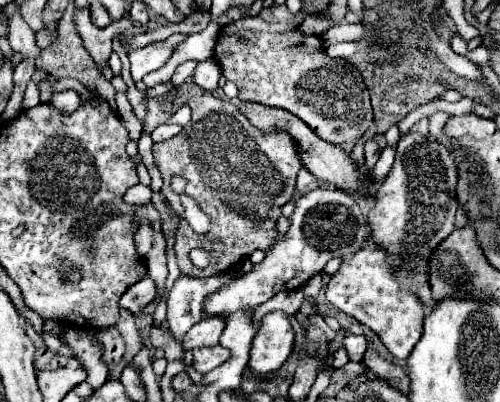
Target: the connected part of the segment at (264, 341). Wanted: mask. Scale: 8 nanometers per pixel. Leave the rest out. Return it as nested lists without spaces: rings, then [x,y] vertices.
[[[270,312],[262,318],[256,338],[252,340],[248,368],[256,374],[274,374],[288,360],[294,348],[294,330],[288,314]]]

